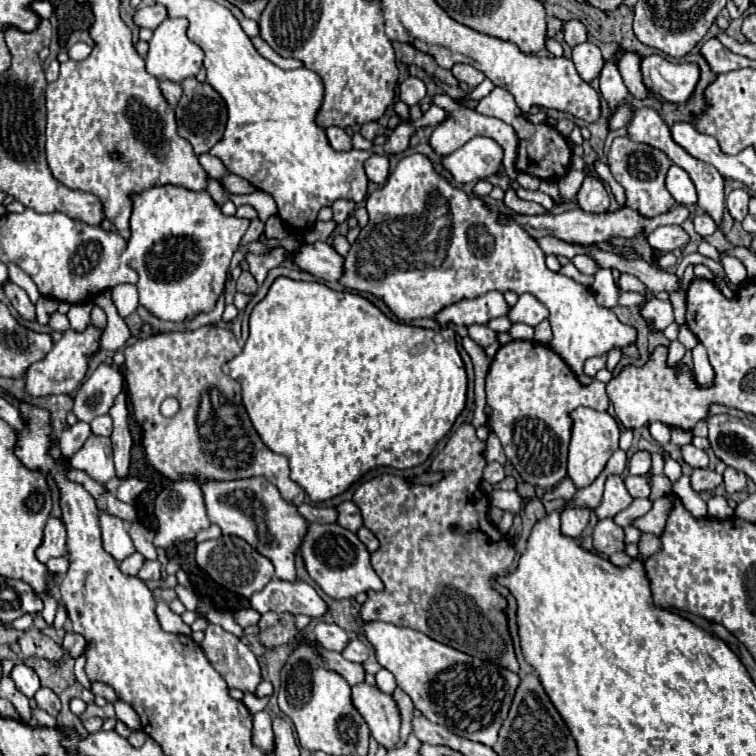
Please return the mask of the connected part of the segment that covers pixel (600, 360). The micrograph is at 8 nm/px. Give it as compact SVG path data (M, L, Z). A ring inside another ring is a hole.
M600 355L600 357L590 357L584 361L584 373L590 377L590 379L596 379L596 373L600 369L606 367L606 355Z

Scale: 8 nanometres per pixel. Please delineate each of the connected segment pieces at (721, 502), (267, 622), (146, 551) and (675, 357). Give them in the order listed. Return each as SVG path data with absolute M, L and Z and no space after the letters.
M714 495L710 501L707 502L708 517L714 517L714 519L728 519L734 511L728 507L726 499L720 497L720 495Z
M264 613L260 619L260 641L264 647L276 647L294 641L298 629L294 625L294 615L290 613Z
M134 523L130 527L130 537L134 541L136 551L140 551L146 559L156 559L156 547L152 545L154 533L150 533L142 523Z
M672 341L670 343L670 347L668 347L668 367L678 367L678 363L682 361L682 357L684 357L684 353L686 353L686 349L684 349L684 345L680 343L680 341Z

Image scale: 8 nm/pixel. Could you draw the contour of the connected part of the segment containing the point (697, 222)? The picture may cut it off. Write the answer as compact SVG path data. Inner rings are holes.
M708 213L696 215L694 217L694 227L696 227L696 233L702 235L702 237L708 237L708 235L712 235L716 231L716 223Z

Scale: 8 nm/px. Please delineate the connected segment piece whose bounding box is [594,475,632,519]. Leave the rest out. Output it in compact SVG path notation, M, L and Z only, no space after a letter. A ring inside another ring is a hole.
M608 475L606 485L604 485L604 499L594 513L598 515L598 519L614 517L618 511L626 509L630 503L632 503L632 497L624 487L622 477L620 475Z

